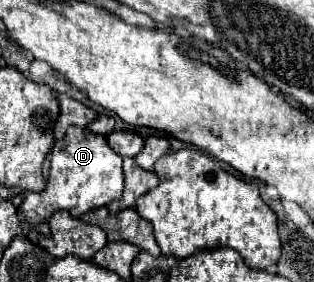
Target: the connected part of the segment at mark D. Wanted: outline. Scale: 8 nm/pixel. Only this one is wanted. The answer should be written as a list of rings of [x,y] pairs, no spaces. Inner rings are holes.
[[[73,126],[61,140],[56,140],[51,150],[51,168],[47,186],[39,194],[29,194],[17,208],[17,216],[23,222],[45,222],[57,210],[67,210],[73,218],[83,216],[89,210],[107,206],[119,200],[124,190],[124,172],[121,170],[121,156],[117,156],[105,136]]]

